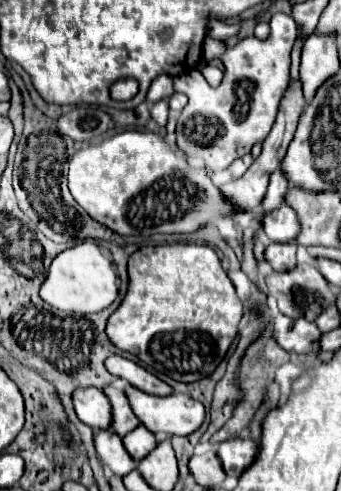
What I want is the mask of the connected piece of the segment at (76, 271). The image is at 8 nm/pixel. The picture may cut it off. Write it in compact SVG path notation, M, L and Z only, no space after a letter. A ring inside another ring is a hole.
M86 240L74 248L60 252L52 260L48 276L40 288L40 296L44 302L62 310L64 316L86 316L114 302L118 296L118 278L104 250L94 240Z

